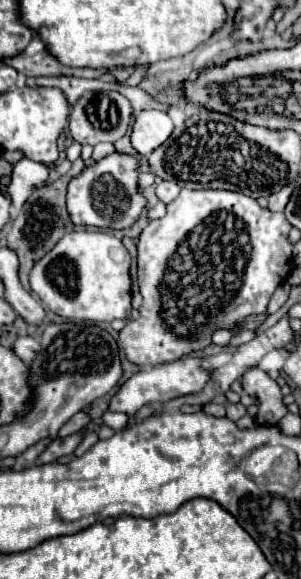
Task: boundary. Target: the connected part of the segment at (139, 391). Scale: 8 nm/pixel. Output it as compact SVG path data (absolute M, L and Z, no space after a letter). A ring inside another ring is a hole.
M194 355L184 357L184 359L176 361L176 363L164 363L164 365L152 367L152 369L140 369L126 383L120 385L116 395L110 399L108 411L122 411L122 413L134 415L146 403L154 403L154 401L166 403L166 401L176 399L180 395L198 393L198 391L202 391L202 387L206 385L208 379L210 379L210 373L200 367L200 359L194 357Z

